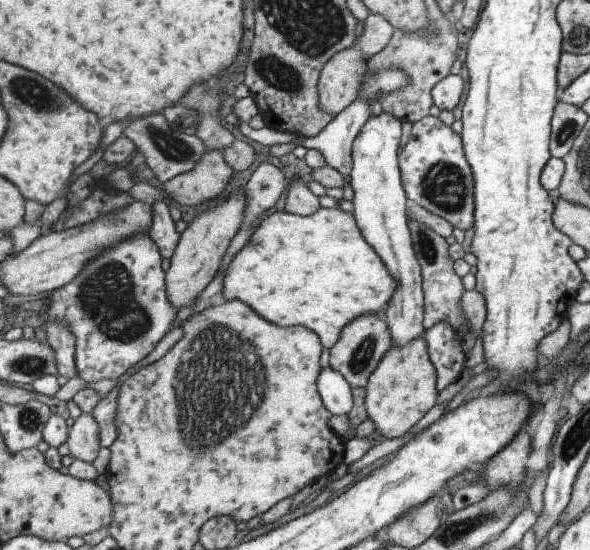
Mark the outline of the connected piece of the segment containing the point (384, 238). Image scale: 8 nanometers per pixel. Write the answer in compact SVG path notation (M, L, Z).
M370 114L352 141L352 170L349 184L352 189L354 222L366 240L366 244L378 254L390 276L396 280L396 288L390 302L382 312L390 332L391 346L406 346L408 342L423 336L423 296L418 261L412 250L411 238L406 224L406 204L397 165L398 142L401 121L388 114Z

